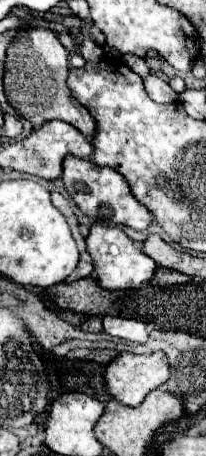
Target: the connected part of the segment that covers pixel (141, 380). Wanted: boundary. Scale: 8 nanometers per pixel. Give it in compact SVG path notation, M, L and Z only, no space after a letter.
M121 352L105 368L107 392L125 406L137 406L151 390L169 378L169 362L161 352L137 356Z

